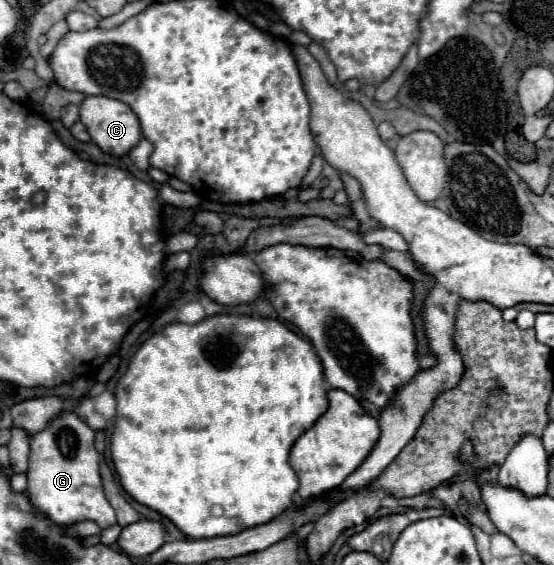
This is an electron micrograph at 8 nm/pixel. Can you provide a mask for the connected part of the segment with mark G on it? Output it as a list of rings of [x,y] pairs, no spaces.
[[[59,413],[47,429],[31,437],[31,455],[27,471],[27,497],[37,513],[45,515],[59,527],[81,521],[95,521],[101,529],[115,525],[115,511],[105,499],[99,461],[101,455],[93,445],[95,431],[75,413]]]

